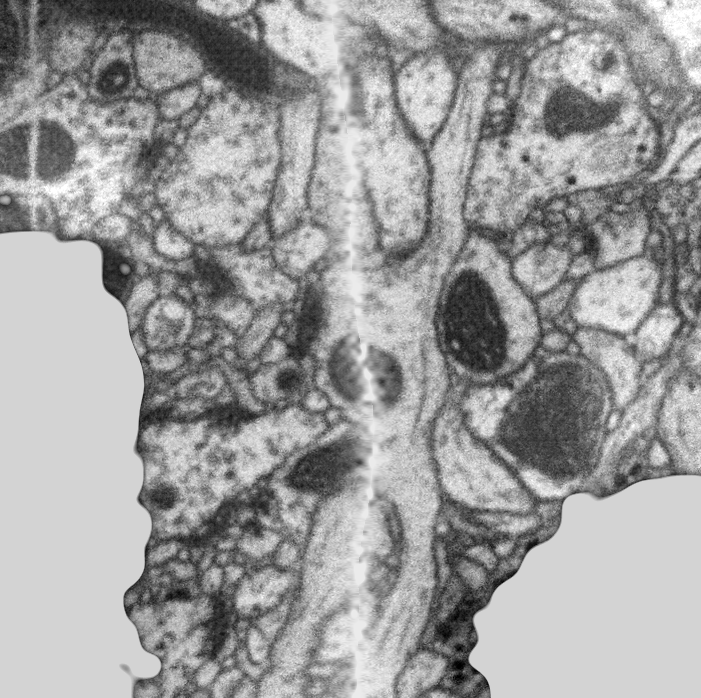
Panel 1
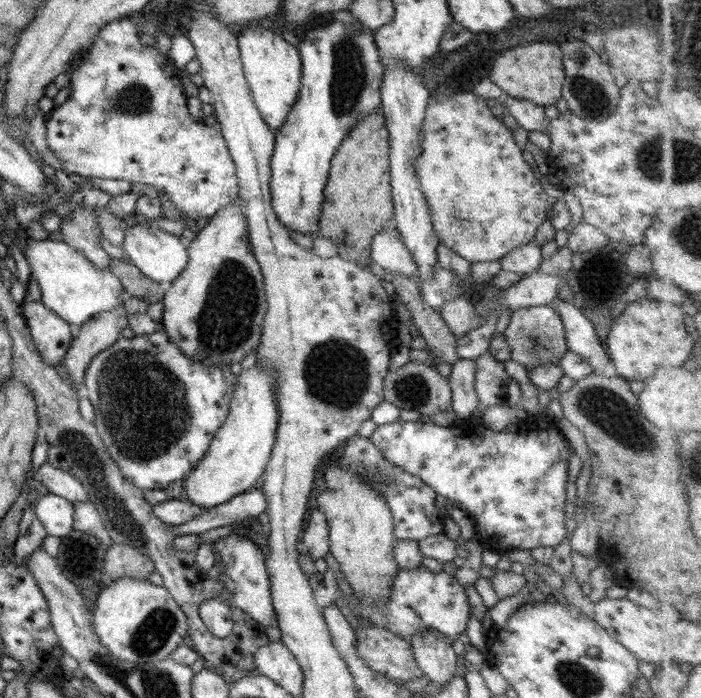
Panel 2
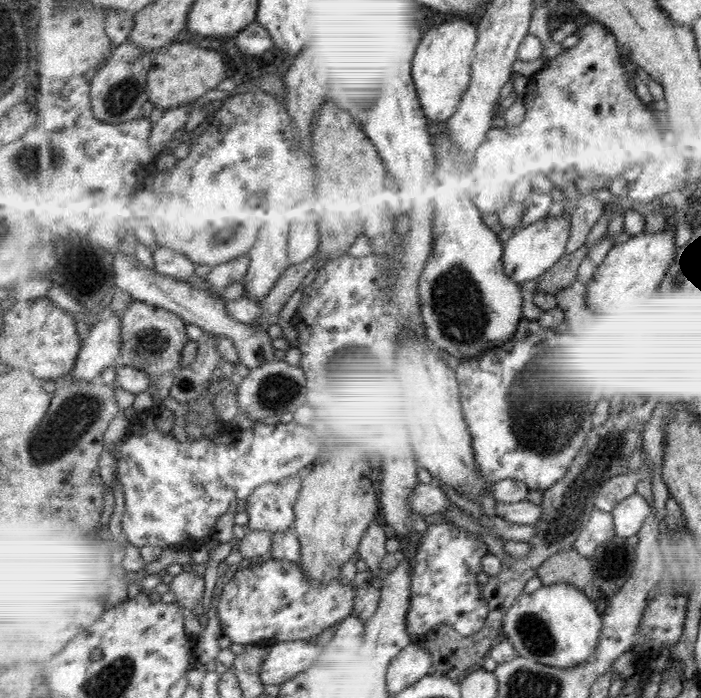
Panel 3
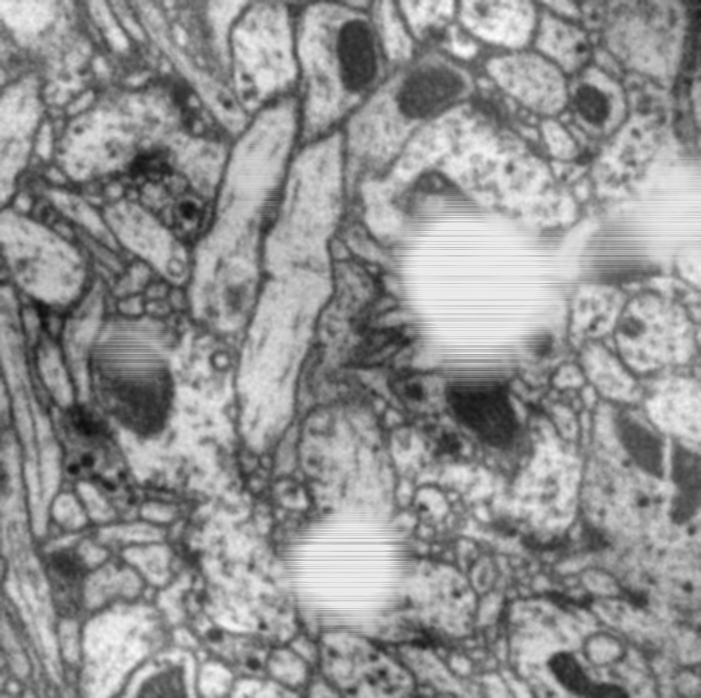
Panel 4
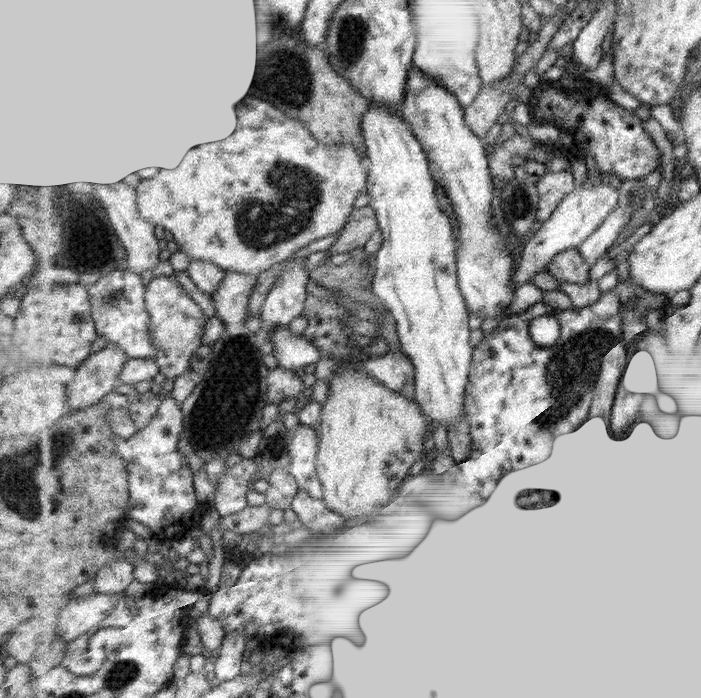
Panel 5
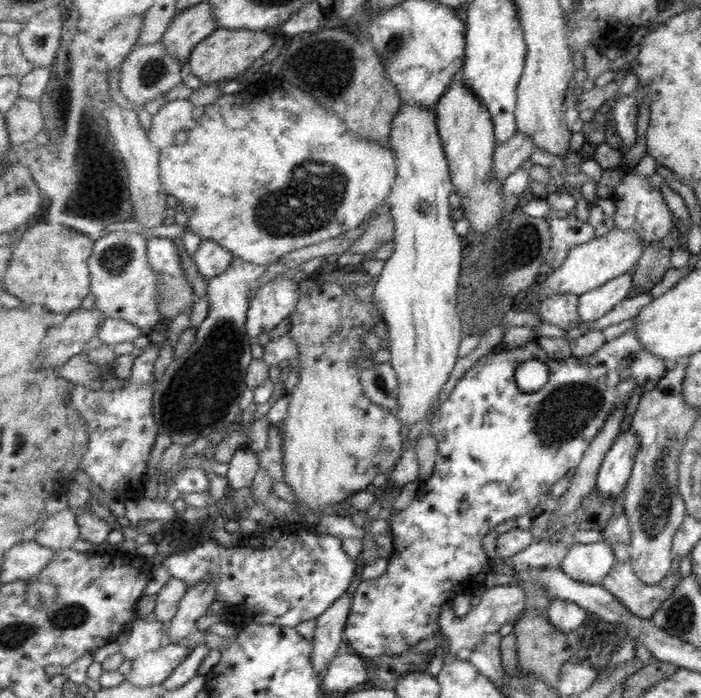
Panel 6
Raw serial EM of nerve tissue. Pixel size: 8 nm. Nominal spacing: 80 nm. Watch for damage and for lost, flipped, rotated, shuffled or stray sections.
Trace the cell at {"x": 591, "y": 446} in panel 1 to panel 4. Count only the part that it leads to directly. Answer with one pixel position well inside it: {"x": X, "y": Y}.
{"x": 174, "y": 416}

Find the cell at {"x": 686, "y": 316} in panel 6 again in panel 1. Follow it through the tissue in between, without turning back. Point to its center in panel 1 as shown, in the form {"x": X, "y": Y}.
{"x": 618, "y": 299}

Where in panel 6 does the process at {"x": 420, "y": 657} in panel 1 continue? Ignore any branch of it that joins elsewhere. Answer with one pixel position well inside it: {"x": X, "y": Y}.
{"x": 346, "y": 674}

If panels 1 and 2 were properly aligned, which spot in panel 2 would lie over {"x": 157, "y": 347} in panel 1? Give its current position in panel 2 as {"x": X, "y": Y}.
{"x": 543, "y": 357}

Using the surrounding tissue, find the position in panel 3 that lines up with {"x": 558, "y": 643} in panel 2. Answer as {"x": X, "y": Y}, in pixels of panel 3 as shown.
{"x": 131, "y": 644}

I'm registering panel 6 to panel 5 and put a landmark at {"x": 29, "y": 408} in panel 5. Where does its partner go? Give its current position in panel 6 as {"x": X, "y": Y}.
{"x": 11, "y": 347}

